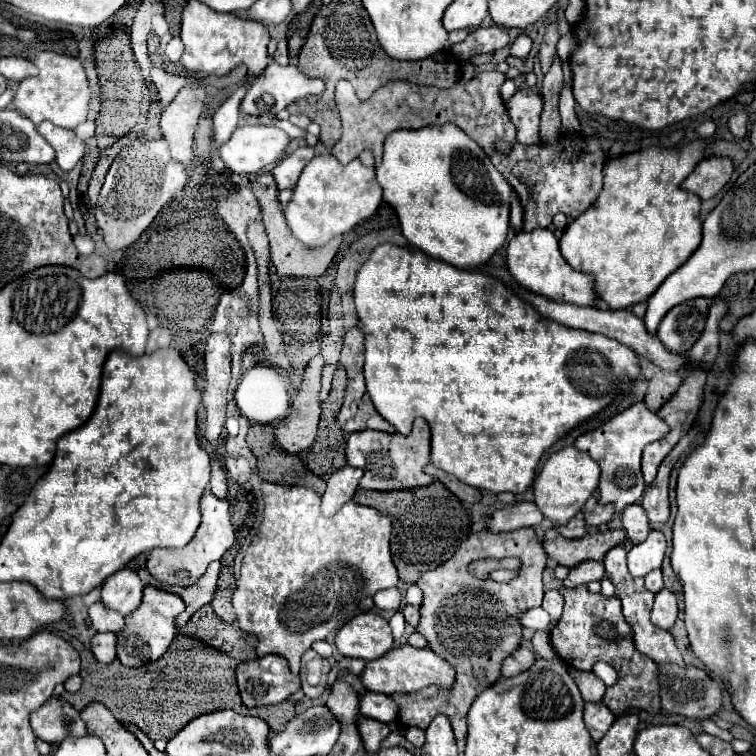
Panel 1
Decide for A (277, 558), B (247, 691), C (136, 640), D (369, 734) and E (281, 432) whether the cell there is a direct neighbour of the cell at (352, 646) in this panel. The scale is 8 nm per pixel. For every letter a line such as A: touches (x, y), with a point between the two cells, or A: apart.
A: touches (348, 620)
B: apart
C: apart
D: apart
E: apart

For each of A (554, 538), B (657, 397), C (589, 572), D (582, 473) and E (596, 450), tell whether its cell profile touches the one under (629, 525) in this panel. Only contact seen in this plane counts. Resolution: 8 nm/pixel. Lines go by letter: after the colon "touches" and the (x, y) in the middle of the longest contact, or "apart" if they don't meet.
A: touches (625, 534)
B: apart
C: apart
D: apart
E: touches (629, 505)

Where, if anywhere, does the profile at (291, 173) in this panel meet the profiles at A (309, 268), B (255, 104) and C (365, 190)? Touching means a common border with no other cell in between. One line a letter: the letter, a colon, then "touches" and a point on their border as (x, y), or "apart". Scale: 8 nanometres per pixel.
A: touches (274, 179)
B: apart
C: touches (302, 169)

